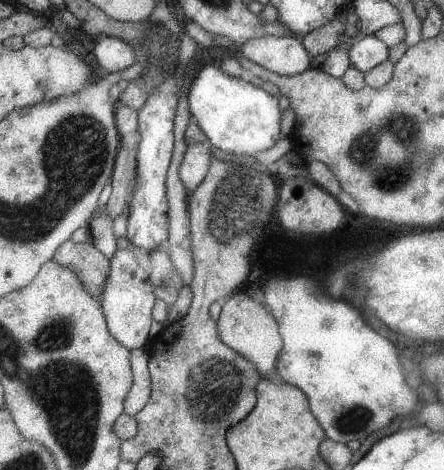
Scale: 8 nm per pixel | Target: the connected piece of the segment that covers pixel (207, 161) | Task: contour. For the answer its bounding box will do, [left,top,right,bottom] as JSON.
[179,142,214,193]

